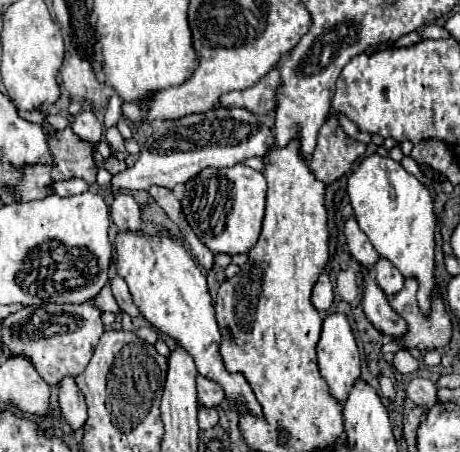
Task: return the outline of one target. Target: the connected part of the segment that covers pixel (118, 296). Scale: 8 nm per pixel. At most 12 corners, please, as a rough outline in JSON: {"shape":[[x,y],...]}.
{"shape":[[115,263],[109,269],[113,297],[123,313],[139,315],[127,283],[119,277]]}

